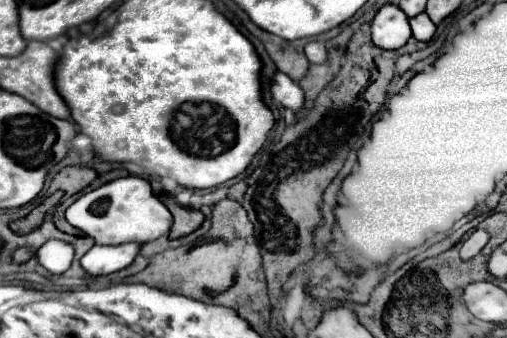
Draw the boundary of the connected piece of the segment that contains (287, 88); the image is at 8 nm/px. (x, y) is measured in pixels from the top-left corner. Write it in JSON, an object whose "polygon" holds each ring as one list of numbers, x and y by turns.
{"polygon":[[275,71,269,89,271,89,273,101,281,103,283,107,293,111,299,111,303,107,303,89,281,71]]}

